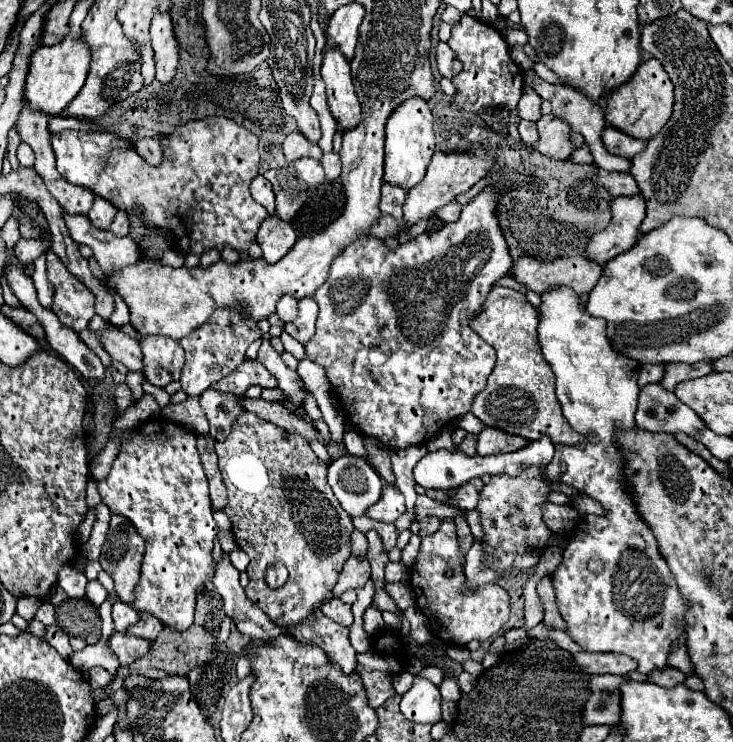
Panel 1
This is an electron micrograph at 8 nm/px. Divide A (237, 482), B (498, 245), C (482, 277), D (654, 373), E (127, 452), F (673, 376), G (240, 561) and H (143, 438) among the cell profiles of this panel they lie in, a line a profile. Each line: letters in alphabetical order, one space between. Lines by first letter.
A
B C
D
E H
F
G

